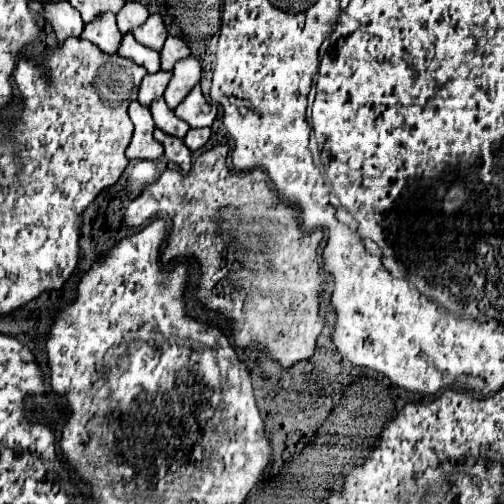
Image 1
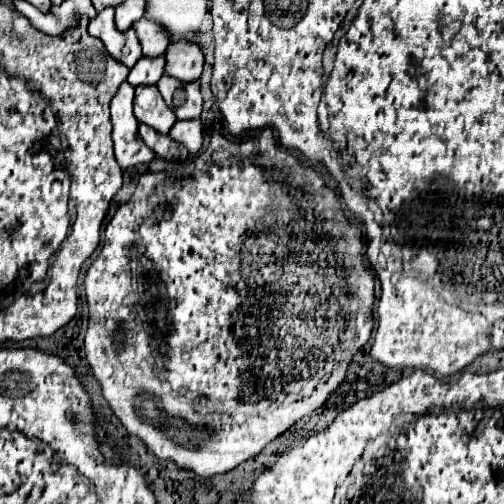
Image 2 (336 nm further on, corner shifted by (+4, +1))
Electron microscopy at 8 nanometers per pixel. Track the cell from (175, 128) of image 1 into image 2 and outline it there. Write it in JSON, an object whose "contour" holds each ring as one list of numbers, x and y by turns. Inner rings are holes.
{"contour":[[139,85,135,89,135,117,159,133,169,133,177,121,155,85]]}

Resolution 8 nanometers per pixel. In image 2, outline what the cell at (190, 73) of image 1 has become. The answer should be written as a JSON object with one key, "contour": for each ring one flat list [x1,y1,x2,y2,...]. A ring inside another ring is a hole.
{"contour":[[189,41,171,43,165,53,165,59,167,59,165,73,183,83,195,81,203,73,203,53,197,43]]}

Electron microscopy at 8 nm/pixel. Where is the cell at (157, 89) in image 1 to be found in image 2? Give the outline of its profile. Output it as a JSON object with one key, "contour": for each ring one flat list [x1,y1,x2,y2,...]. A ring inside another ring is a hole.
{"contour":[[141,57,137,65,131,69,127,81,133,87,157,85,157,81,163,77,163,67,165,67,165,57]]}

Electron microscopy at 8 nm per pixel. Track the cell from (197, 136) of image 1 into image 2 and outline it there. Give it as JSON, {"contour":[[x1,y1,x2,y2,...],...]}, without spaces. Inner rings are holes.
{"contour":[[191,119,191,121,177,121,171,131,169,131,171,139,181,143,183,147,187,147,189,155,197,155,203,143,203,125,199,119]]}

